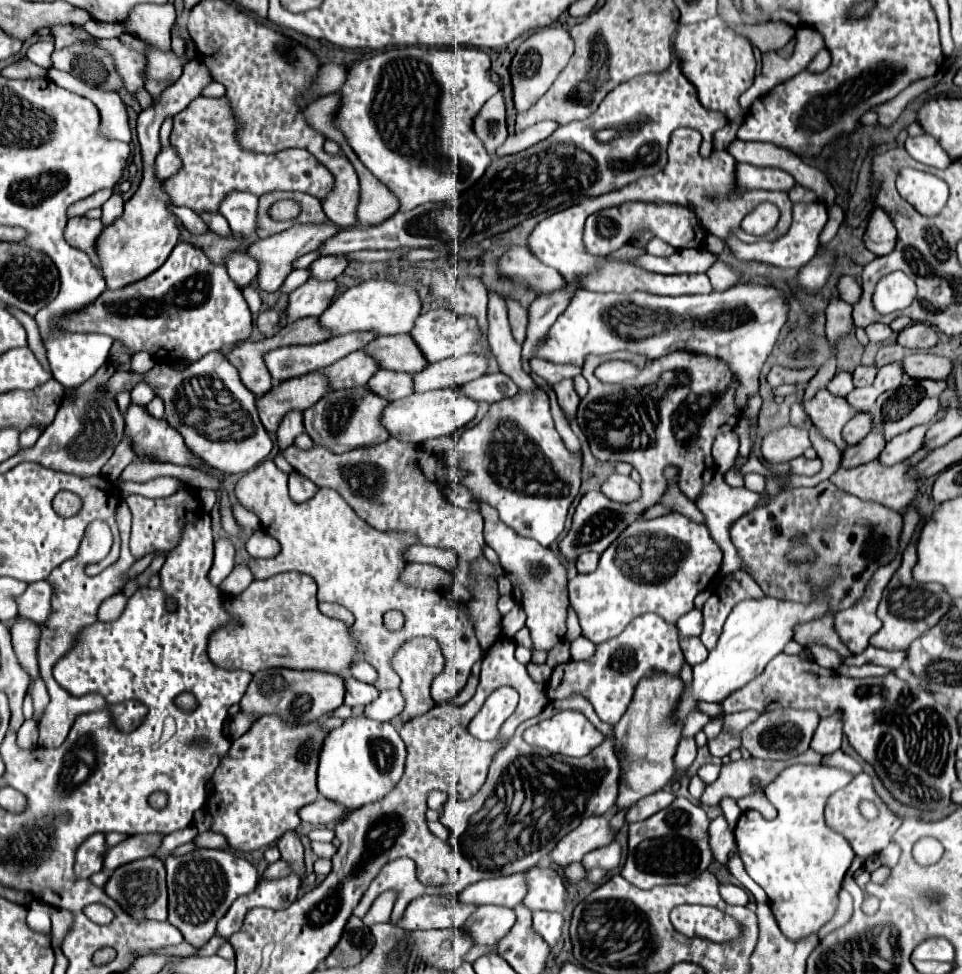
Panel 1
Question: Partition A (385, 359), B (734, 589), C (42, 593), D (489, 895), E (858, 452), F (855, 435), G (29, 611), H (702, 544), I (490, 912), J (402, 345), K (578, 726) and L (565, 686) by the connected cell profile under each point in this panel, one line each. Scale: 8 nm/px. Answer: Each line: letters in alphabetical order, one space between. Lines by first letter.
A J
B
C G
D
E
F
H
I
K
L

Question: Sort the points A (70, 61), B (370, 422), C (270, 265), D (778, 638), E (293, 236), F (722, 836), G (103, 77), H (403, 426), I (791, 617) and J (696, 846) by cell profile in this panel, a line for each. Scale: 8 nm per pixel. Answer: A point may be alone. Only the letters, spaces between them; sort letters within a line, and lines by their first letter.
A G
B
C E
D I
F
H
J

